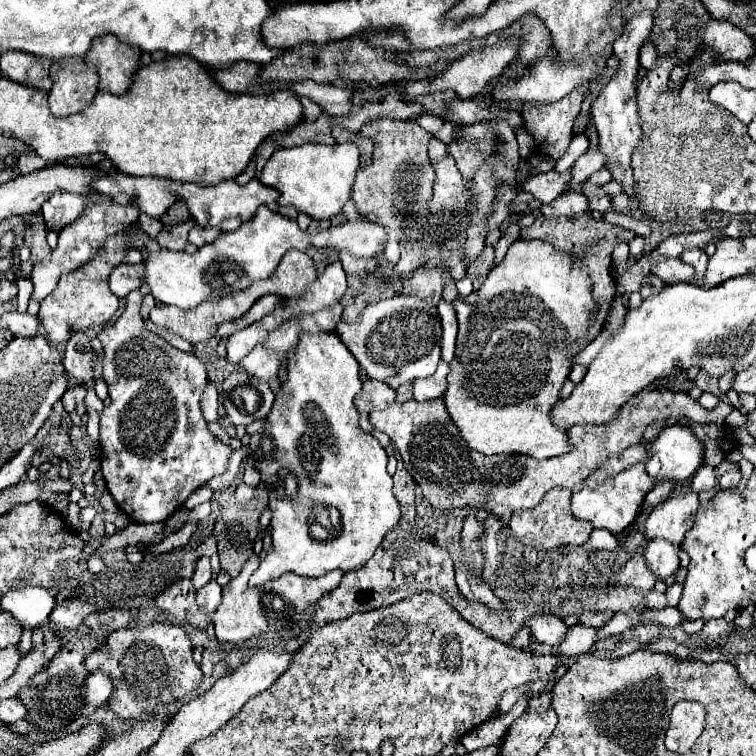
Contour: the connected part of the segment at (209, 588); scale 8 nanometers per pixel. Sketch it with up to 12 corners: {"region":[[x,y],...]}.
{"region":[[212,578],[198,590],[198,606],[212,614],[220,604],[220,584]]}

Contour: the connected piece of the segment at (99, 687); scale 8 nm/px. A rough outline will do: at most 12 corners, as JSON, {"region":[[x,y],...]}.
{"region":[[94,672],[86,682],[86,702],[102,706],[112,694],[112,678]]}

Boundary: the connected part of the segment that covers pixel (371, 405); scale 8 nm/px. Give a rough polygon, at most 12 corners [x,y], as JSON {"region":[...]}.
{"region":[[366,380],[354,406],[372,412],[396,398],[384,382]]}

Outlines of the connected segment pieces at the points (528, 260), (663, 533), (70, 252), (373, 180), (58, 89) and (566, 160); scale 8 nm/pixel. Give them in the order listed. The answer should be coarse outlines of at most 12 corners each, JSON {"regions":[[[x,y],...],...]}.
{"regions":[[[516,240],[460,330],[446,408],[486,456],[572,450],[584,264]],[[698,494],[670,496],[648,514],[644,536],[680,544]],[[92,200],[68,224],[50,260],[32,268],[32,300],[84,266],[104,240],[138,220],[140,210]],[[372,120],[370,166],[352,200],[366,222],[400,234],[404,214],[424,214],[434,170],[432,134],[412,120]],[[80,58],[55,61],[48,102],[58,118],[96,96],[97,71]],[[588,136],[572,138],[564,158],[556,162],[556,172],[568,170],[576,158],[588,150]]]}

